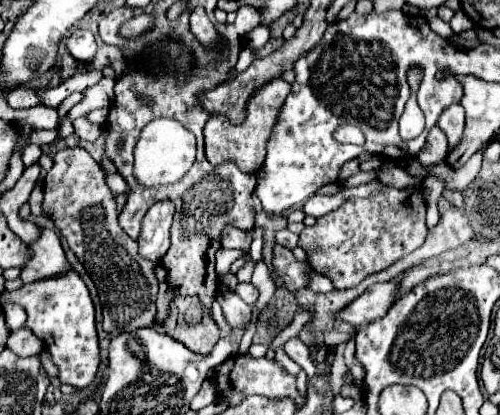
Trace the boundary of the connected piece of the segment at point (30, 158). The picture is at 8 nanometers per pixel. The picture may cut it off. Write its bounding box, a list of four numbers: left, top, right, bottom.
[22,144,42,166]

